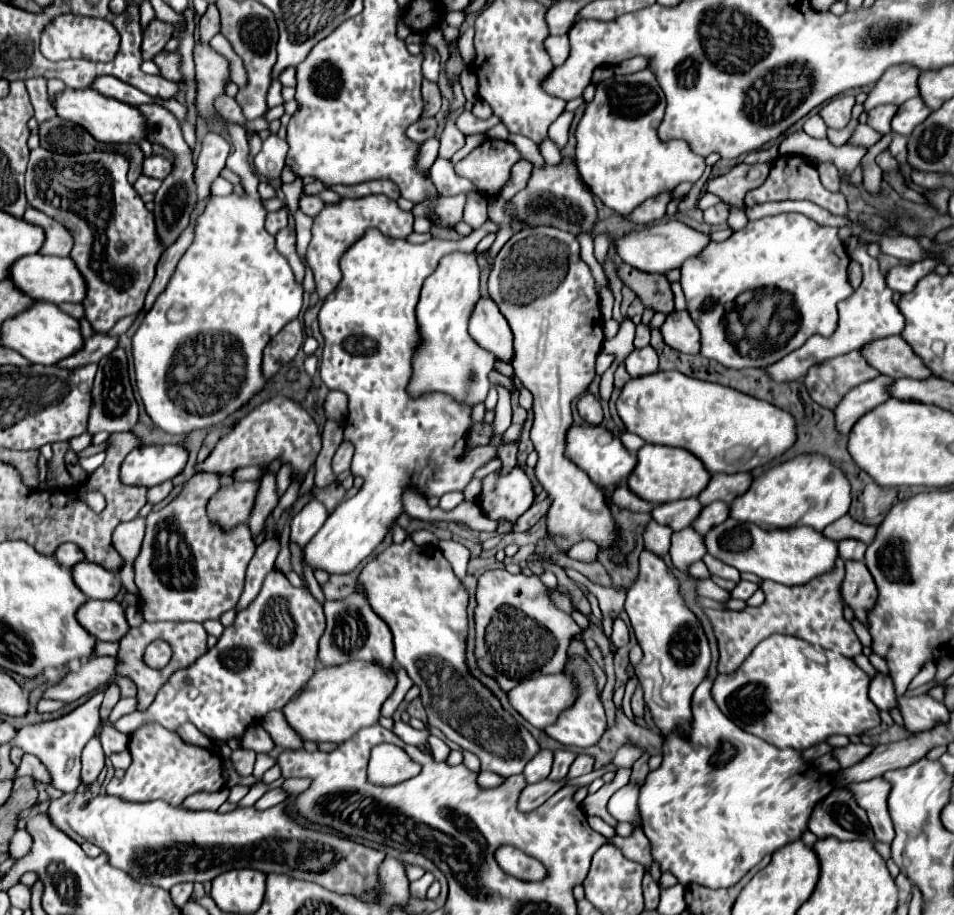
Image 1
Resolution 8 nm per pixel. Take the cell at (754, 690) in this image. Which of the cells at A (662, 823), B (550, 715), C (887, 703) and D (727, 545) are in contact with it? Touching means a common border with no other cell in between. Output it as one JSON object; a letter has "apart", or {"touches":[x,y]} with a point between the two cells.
{"A":{"touches":[745,730]},"B":"apart","C":{"touches":[870,697]},"D":"apart"}

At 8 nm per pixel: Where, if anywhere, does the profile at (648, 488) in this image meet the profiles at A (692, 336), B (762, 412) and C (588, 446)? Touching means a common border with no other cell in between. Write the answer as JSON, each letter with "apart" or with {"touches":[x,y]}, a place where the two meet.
{"A":"apart","B":{"touches":[683,449]},"C":{"touches":[632,469]}}

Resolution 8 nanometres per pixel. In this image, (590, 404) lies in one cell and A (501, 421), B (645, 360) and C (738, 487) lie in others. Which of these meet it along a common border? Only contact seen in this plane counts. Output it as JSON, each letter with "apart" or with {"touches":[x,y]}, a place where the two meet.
{"A":"apart","B":"apart","C":"apart"}

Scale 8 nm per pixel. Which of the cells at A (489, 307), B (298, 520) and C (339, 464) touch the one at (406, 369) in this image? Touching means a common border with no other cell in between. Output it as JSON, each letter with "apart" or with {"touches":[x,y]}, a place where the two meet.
{"A":"apart","B":{"touches":[315,534]},"C":{"touches":[353,452]}}

